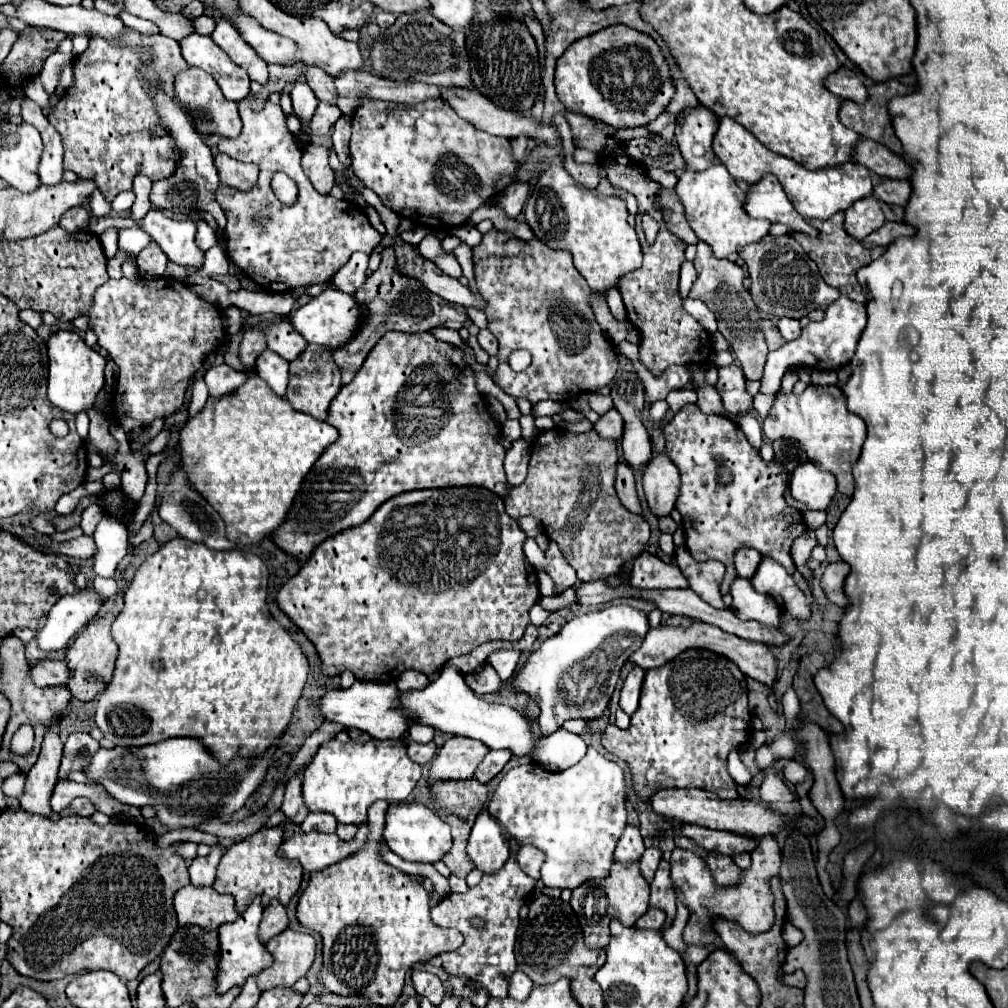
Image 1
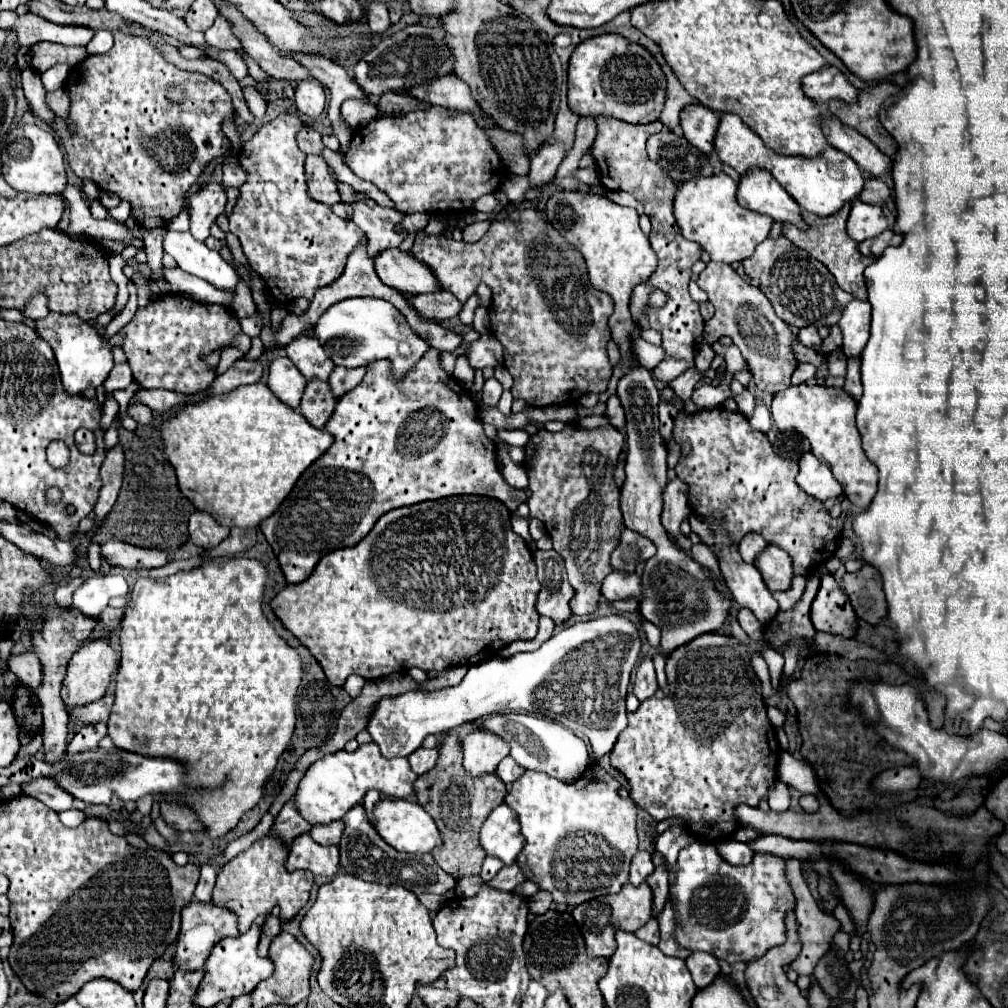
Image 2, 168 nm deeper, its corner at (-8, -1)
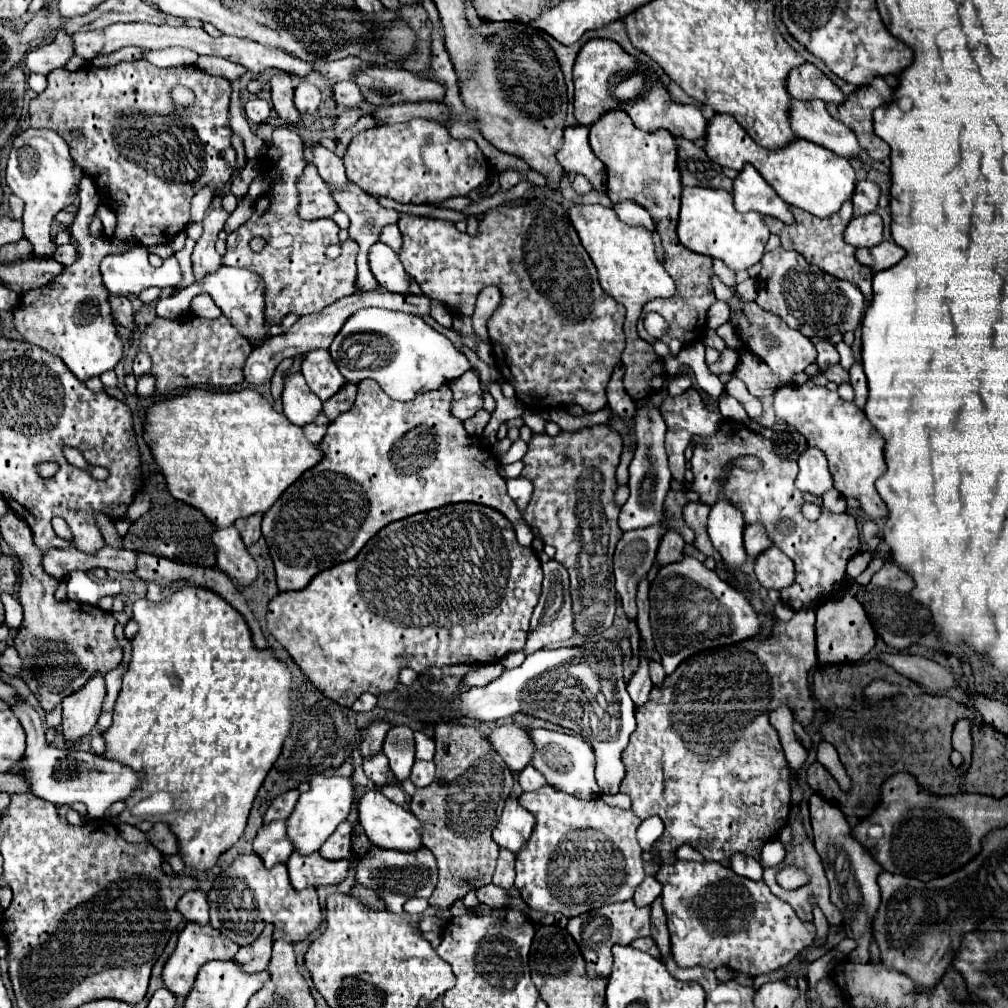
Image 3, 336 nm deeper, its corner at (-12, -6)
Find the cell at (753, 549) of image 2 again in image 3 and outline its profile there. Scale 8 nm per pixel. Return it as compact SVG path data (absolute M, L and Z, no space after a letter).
M754 522L744 528L744 546L750 556L758 556L760 552L764 552L766 548L772 546L772 540L768 538L768 534L760 522Z

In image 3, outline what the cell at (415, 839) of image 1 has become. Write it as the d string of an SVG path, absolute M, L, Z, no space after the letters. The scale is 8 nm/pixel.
M378 790L364 792L356 804L356 810L358 810L360 826L364 828L370 842L374 842L376 846L388 848L388 850L400 850L400 852L412 852L412 850L418 850L422 846L422 842L420 842L420 834L422 834L420 820L414 814L404 812L402 806L390 802L382 792L378 792Z

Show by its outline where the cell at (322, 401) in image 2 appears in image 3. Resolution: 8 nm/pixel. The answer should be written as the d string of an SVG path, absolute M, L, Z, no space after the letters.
M320 414L320 418L316 418L316 422L304 426L304 436L308 438L310 444L320 444L320 440L324 438L326 434L326 428L328 428L328 418L324 418L324 414Z

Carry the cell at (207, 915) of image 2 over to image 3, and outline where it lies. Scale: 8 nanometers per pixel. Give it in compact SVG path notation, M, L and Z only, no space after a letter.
M186 924L180 932L178 944L174 948L174 952L170 954L168 962L164 964L162 970L162 980L164 986L174 994L174 996L186 996L196 980L198 970L212 960L234 960L234 954L238 952L238 946L234 942L228 942L228 938L224 938L224 934L220 934L218 930L212 930L212 926L204 924L204 926L196 926L196 924Z

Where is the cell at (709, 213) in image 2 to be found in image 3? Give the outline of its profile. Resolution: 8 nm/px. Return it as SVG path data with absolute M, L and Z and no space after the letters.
M684 188L682 190L682 208L678 218L678 240L692 252L704 254L710 258L720 258L734 272L748 270L760 262L764 246L770 238L766 224L760 214L740 214L734 208L732 194L726 190L714 188Z

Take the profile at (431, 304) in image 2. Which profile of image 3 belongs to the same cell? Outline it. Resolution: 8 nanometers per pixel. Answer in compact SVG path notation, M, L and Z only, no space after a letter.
M370 290L370 292L352 294L348 298L340 298L332 306L326 306L322 312L302 316L286 334L282 334L282 336L270 336L266 344L262 344L256 350L252 350L252 354L248 356L246 366L244 366L246 380L250 384L264 384L266 380L272 378L276 366L284 358L294 358L294 356L306 354L310 350L316 350L316 348L328 348L332 344L334 336L344 326L346 318L350 318L356 310L370 308L370 306L378 306L378 308L386 308L386 310L398 310L398 312L408 312L408 314L416 314L416 316L430 314L430 298L426 298L424 294L414 296L414 294L394 294L394 292L388 292L388 290Z

